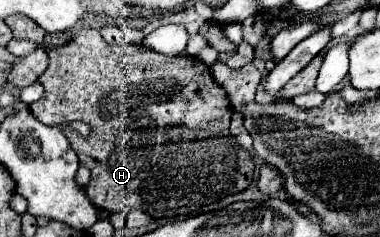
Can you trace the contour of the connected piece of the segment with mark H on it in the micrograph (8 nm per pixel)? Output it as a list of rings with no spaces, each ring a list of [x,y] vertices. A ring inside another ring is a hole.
[[[90,27],[80,29],[68,45],[48,51],[48,57],[50,57],[50,65],[44,71],[44,75],[38,79],[44,85],[44,97],[40,101],[32,103],[30,109],[42,123],[70,123],[70,121],[90,123],[92,135],[88,139],[72,137],[72,149],[76,151],[80,165],[88,167],[92,173],[90,183],[84,187],[84,193],[94,207],[104,209],[108,213],[124,213],[124,215],[130,209],[140,209],[156,221],[182,221],[182,219],[188,219],[192,215],[200,215],[202,207],[212,205],[228,195],[238,193],[238,191],[244,191],[252,183],[252,179],[254,179],[252,153],[246,151],[244,147],[240,147],[236,143],[236,139],[230,135],[230,131],[228,131],[230,117],[232,117],[230,101],[226,97],[226,91],[222,91],[222,87],[218,83],[214,83],[214,79],[210,75],[210,67],[204,65],[200,59],[196,59],[196,57],[168,57],[168,55],[156,53],[152,49],[146,49],[144,45],[128,45],[128,43],[108,45],[104,41],[104,37],[100,35],[100,31],[90,29]]]

